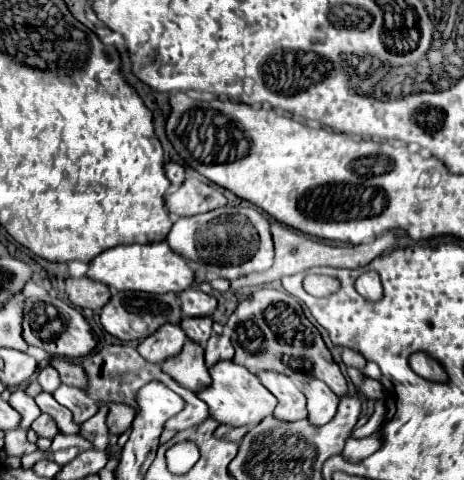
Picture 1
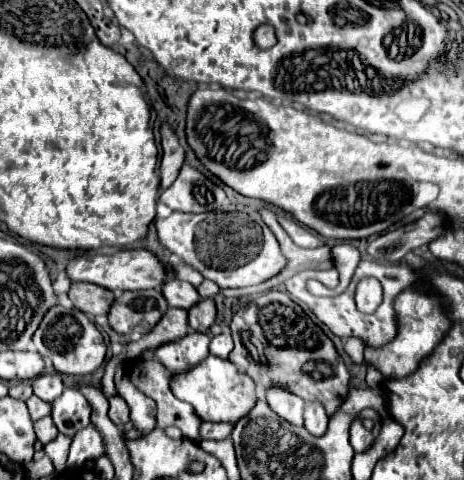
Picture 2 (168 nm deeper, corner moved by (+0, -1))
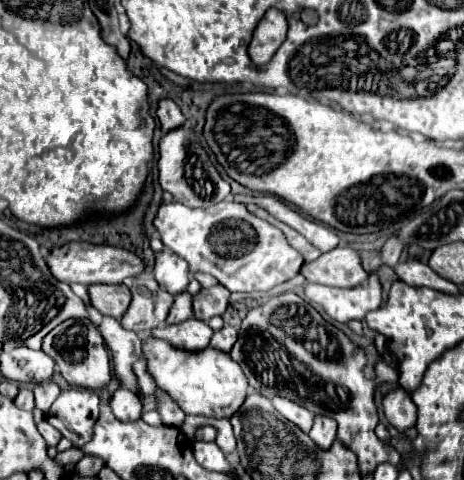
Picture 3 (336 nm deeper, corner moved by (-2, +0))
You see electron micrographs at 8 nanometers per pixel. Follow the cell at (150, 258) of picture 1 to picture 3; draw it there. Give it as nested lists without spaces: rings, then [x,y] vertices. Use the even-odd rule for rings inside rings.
[[[67,243],[51,251],[47,265],[51,273],[57,277],[57,281],[65,283],[81,283],[81,285],[93,285],[93,283],[113,283],[119,285],[127,277],[137,277],[145,271],[145,263],[139,255],[123,249],[123,247],[111,247],[111,245],[93,245],[93,243]]]

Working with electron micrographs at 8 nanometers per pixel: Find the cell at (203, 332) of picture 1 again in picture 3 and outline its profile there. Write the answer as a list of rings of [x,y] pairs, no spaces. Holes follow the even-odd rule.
[[[221,285],[209,287],[209,289],[201,289],[195,297],[193,297],[193,317],[201,319],[201,321],[209,321],[215,315],[223,315],[229,303],[229,291]]]

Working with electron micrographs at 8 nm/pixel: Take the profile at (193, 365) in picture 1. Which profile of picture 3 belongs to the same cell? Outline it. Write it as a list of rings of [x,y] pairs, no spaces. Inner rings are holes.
[[[191,317],[185,323],[179,323],[179,325],[163,325],[163,327],[153,329],[153,337],[165,339],[167,343],[171,343],[177,349],[201,351],[209,345],[213,331],[205,321]]]

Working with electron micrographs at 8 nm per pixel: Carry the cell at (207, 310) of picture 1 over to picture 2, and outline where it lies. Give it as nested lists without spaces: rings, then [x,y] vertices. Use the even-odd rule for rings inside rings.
[[[165,280],[165,284],[161,286],[161,292],[163,292],[167,304],[175,306],[175,308],[189,310],[191,304],[199,302],[197,290],[189,282],[183,282],[183,280]]]

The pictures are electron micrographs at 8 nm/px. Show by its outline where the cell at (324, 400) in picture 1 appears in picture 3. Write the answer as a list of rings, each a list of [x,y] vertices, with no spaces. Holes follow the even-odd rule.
[[[315,415],[313,419],[313,427],[309,431],[309,437],[321,447],[321,449],[329,449],[333,439],[337,435],[337,423],[325,415]]]

